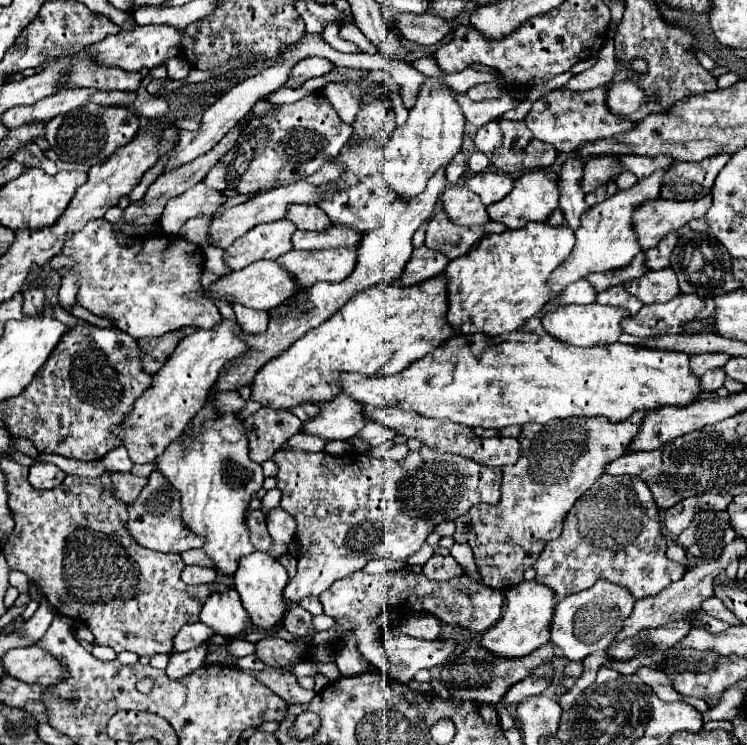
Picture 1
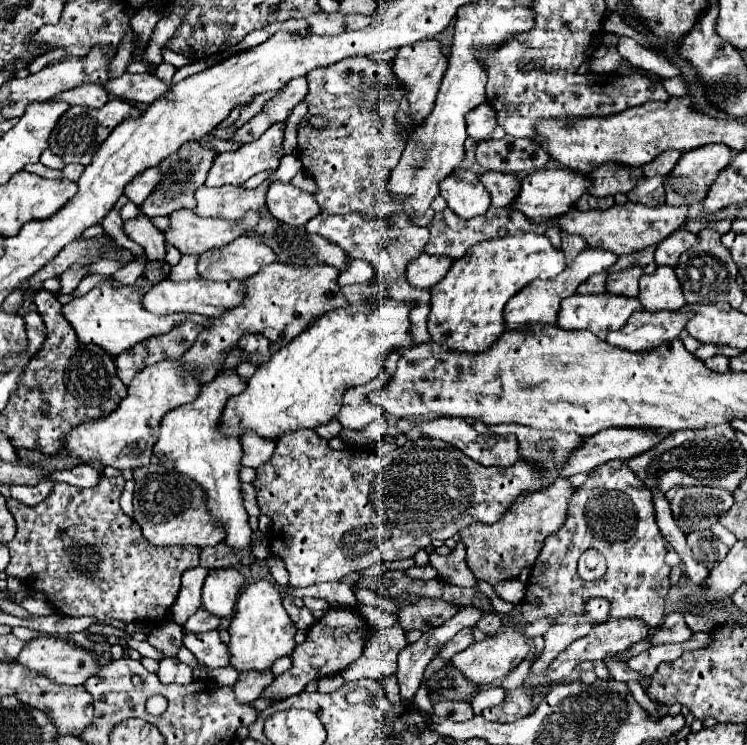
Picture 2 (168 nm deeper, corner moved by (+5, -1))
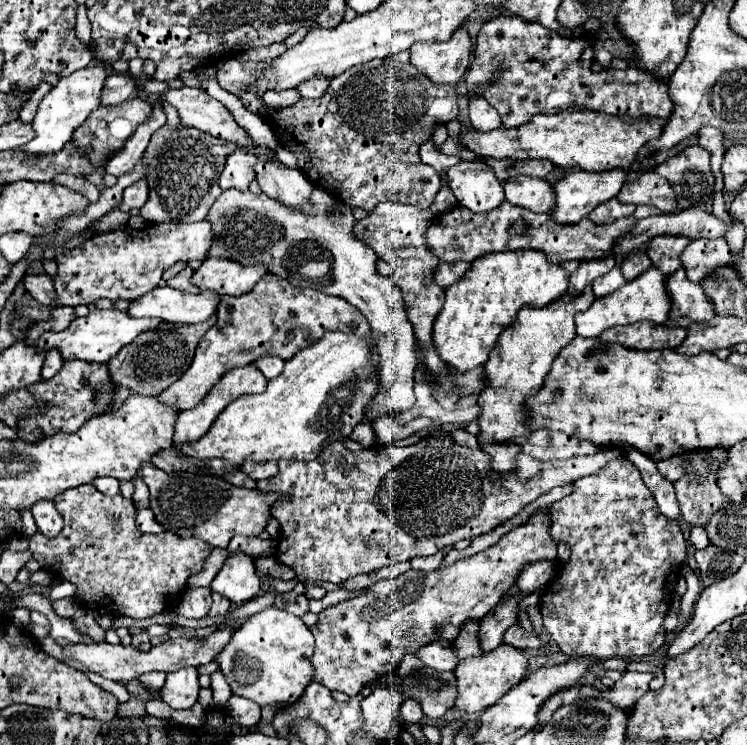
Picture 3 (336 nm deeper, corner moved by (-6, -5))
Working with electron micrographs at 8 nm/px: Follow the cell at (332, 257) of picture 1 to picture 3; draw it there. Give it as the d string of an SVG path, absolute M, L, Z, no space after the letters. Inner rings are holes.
M266 274L244 296L222 296L216 324L206 332L196 348L196 356L188 372L160 394L160 402L184 412L194 408L226 370L246 366L260 356L280 356L292 360L300 350L318 342L328 330L354 332L360 338L370 338L372 330L366 318L344 298L326 296L312 288L294 288L286 280Z

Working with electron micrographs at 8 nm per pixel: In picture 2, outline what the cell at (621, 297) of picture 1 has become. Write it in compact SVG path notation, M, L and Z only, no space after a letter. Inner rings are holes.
M629 268L621 272L611 272L607 278L607 292L615 296L627 296L637 298L639 296L639 278L643 276L641 268Z

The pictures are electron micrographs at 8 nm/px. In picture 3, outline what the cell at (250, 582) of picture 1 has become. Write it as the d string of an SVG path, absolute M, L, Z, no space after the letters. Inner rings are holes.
M270 606L250 616L214 660L230 684L232 694L248 698L262 708L276 706L278 712L284 712L304 696L304 690L312 682L312 652L314 636L308 626L298 616Z

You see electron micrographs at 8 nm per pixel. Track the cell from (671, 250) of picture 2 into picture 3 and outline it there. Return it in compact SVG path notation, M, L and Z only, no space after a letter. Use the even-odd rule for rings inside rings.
M724 238L716 240L692 240L682 252L684 270L690 282L698 284L704 276L710 276L716 268L730 264L730 248Z

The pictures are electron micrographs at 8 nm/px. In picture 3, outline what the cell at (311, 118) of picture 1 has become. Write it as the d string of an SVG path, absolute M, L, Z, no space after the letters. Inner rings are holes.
M236 150L226 158L226 166L220 176L220 188L236 188L236 190L248 190L248 184L254 180L254 164L256 156L250 156L244 150Z

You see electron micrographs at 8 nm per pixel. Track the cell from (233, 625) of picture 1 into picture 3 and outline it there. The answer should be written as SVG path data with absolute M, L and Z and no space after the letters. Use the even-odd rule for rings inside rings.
M232 552L226 558L222 570L212 580L210 588L224 594L234 604L252 600L260 590L260 578L254 568L254 558L242 552Z

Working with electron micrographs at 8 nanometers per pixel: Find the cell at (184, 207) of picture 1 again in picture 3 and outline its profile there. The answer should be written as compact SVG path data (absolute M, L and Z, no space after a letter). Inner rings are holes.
M314 188L312 190L312 216L308 216L308 212L296 212L294 208L284 208L284 204L268 198L266 194L226 190L218 196L218 200L212 204L212 208L206 216L208 222L214 226L214 246L210 250L210 256L236 260L244 266L264 264L268 268L268 272L288 280L292 286L316 288L324 294L340 296L340 298L348 300L350 304L354 304L366 316L366 320L370 322L372 334L374 336L382 334L382 338L378 340L378 350L380 350L380 356L382 356L380 368L382 368L382 374L384 374L382 390L390 390L390 394L380 390L372 398L372 402L368 404L368 416L366 418L376 420L380 416L390 414L392 410L400 410L400 412L408 410L416 402L416 396L412 392L414 370L416 370L416 364L418 364L418 358L414 354L414 330L412 330L412 324L406 318L404 308L402 308L404 300L400 296L400 288L396 288L396 284L392 284L392 278L380 276L376 272L378 256L362 240L356 240L356 236L352 236L352 228L356 224L356 220L352 216L352 210L344 208L342 212L334 212L336 204L338 204L336 196L332 196L330 192L324 192L322 188Z

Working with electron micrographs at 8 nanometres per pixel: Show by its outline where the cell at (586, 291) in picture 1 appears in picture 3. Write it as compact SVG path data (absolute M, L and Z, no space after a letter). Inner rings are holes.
M614 266L608 274L604 274L604 276L600 276L600 278L594 280L592 290L594 290L594 296L596 296L596 298L602 298L602 296L618 290L618 288L624 286L624 284L626 284L626 280L624 280L624 276L622 276L622 272L620 272L620 266Z

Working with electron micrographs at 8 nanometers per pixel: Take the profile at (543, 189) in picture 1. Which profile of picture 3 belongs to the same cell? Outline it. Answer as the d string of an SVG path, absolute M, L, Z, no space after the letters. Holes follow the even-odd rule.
M608 170L608 172L570 172L566 174L560 182L554 184L554 194L556 194L556 208L550 212L558 222L566 222L566 224L574 224L580 222L582 218L586 218L598 204L614 198L622 184L626 182L626 172L624 170Z

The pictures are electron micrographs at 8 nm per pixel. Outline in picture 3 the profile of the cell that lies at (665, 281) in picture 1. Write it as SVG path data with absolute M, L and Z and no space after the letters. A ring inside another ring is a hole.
M678 268L672 276L668 276L666 284L672 296L670 318L688 316L692 322L708 322L712 316L716 316L712 300L704 296L700 284L692 284L690 280L686 280L684 268Z

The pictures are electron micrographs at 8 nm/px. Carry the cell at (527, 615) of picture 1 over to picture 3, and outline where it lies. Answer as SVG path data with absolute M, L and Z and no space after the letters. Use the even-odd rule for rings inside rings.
M502 644L500 648L484 656L460 660L454 670L456 684L458 684L458 696L452 708L464 714L474 714L474 712L482 712L484 708L490 708L492 704L496 704L496 700L500 700L500 696L504 696L510 688L520 684L520 680L526 676L526 670L528 670L526 656L522 654L522 650L510 644Z

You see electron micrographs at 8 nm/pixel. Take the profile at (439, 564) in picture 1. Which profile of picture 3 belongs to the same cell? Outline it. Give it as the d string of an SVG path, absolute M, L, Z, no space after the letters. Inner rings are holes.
M440 550L438 554L432 554L432 556L428 556L428 558L412 558L412 560L410 560L410 566L416 568L416 570L426 570L426 572L430 572L430 570L440 568L444 556L446 556L446 552Z

